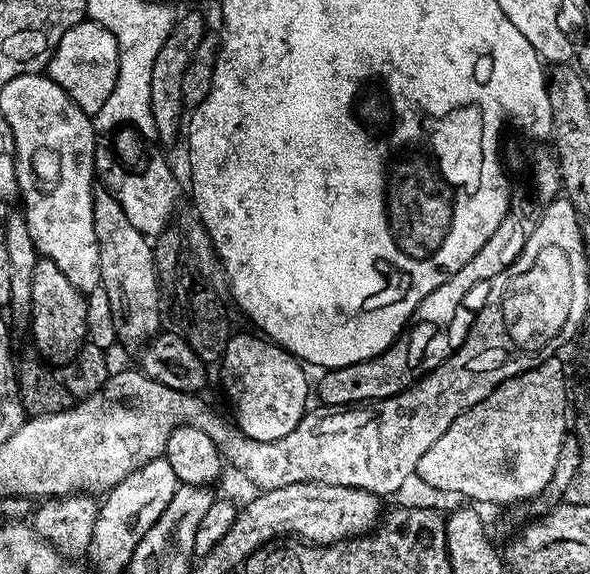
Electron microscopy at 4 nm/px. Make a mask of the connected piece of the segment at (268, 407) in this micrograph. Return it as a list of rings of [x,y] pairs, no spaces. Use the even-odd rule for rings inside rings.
[[[232,335],[231,341],[225,346],[225,354],[221,361],[223,367],[223,388],[231,399],[231,408],[235,411],[234,423],[243,435],[257,442],[277,442],[277,438],[285,438],[285,434],[293,434],[309,411],[307,405],[307,376],[304,365],[296,360],[291,353],[280,348],[278,344],[262,335]]]

